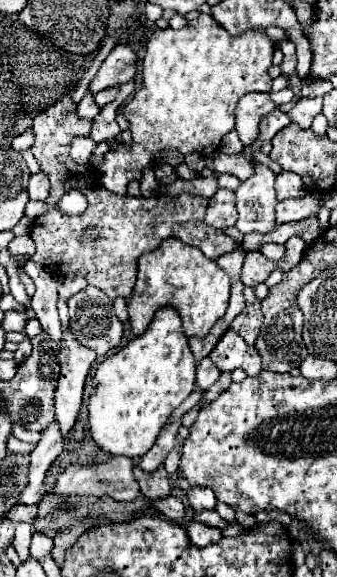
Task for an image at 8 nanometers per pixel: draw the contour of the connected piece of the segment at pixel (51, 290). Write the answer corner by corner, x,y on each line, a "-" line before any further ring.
27,261
23,265
25,273
29,273
33,277
33,283
37,287
35,295
31,297
31,307
37,313
37,319
41,321
43,331
47,331
55,343
59,343
59,339
63,337
61,331
61,323
59,323
59,315
57,315
57,281
55,277
41,265
37,265
35,261

